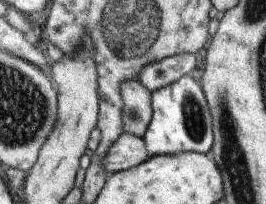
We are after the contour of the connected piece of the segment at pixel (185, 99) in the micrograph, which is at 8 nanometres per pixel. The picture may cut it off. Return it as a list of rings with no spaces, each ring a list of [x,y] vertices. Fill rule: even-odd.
[[[197,73],[186,74],[154,92],[150,92],[152,118],[143,139],[150,156],[209,152],[213,145],[212,114]]]

